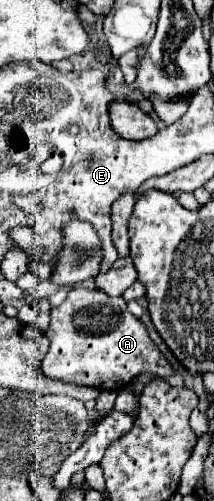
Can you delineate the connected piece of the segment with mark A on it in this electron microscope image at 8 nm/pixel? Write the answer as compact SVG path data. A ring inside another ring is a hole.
M80 287L68 291L64 303L50 311L46 337L50 339L50 351L42 361L42 373L50 379L88 385L102 391L118 391L146 371L160 377L174 375L174 369L156 349L142 321L128 313L122 297L110 299L98 291ZM86 319L98 323L86 323Z

